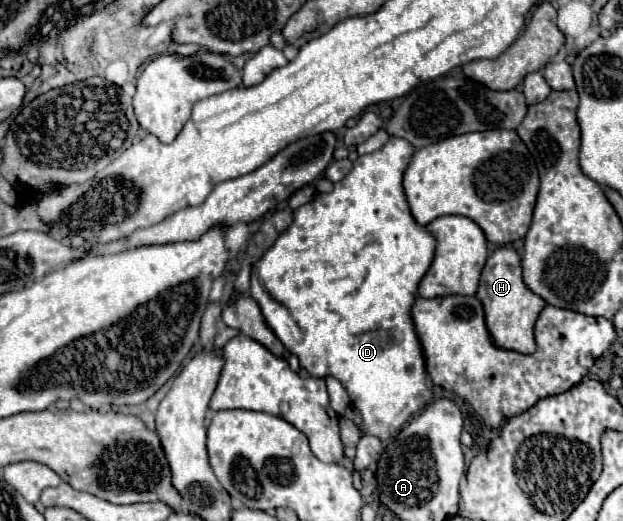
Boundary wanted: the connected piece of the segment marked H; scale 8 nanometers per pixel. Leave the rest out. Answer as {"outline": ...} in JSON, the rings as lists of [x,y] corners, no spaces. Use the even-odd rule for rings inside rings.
{"outline":[[[496,248],[496,254],[492,252],[488,256],[486,266],[482,268],[480,274],[480,286],[476,298],[482,302],[488,334],[498,348],[514,350],[520,354],[532,354],[536,350],[534,322],[540,310],[546,306],[546,302],[540,296],[536,296],[532,290],[528,290],[528,286],[524,284],[520,256],[516,254],[514,248]]]}

